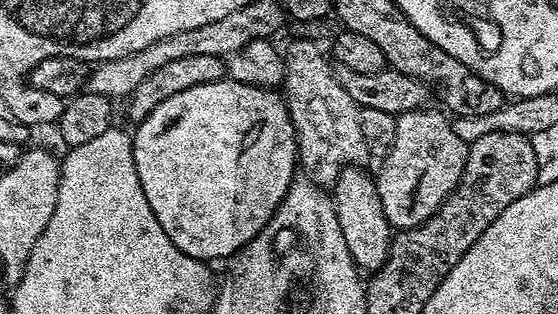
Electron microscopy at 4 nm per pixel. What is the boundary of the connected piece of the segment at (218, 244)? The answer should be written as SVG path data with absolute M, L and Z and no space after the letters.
M230 78L198 84L189 90L181 90L181 94L173 94L173 98L165 98L165 102L161 102L161 106L153 110L153 114L138 121L136 128L139 129L134 129L131 145L133 162L137 166L137 178L141 178L141 190L145 190L145 198L149 198L149 206L153 214L157 214L157 222L161 222L161 230L169 234L173 246L177 246L177 250L181 250L194 260L212 262L211 260L219 260L222 256L234 257L239 249L244 248L253 238L257 238L259 231L271 221L277 206L285 198L292 180L297 175L299 143L295 140L295 127L291 115L287 113L284 97L270 88L258 88Z

